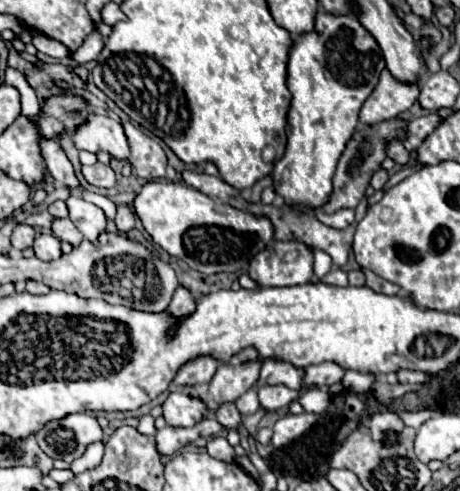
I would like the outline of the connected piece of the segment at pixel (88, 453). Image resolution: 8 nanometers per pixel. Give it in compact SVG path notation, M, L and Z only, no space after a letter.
M93 442L87 446L83 456L79 456L77 460L71 462L71 470L75 474L81 474L87 468L95 468L101 462L101 458L103 458L103 442Z

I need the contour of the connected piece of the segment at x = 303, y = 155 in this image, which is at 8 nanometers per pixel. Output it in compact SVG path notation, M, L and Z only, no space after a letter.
M321 10L315 16L315 28L311 32L305 32L297 42L293 42L287 64L287 88L291 92L291 108L289 108L291 132L287 136L285 154L281 160L275 162L271 174L275 192L281 194L287 204L309 210L319 208L321 204L327 202L331 194L331 178L337 160L343 154L345 144L353 136L359 110L373 92L373 88L377 86L383 68L385 58L381 54L377 40L361 26L361 22L353 14L331 14Z

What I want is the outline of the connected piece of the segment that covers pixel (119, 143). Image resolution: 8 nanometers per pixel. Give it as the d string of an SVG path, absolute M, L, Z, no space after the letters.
M89 116L75 130L71 130L71 140L77 150L105 150L115 160L129 158L129 142L125 138L123 126L119 120L113 120L109 116Z

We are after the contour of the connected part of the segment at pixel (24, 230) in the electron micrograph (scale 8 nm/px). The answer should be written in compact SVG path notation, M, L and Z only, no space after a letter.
M17 224L13 228L13 234L11 234L11 246L15 250L31 248L33 246L33 236L35 236L35 230L29 224Z

